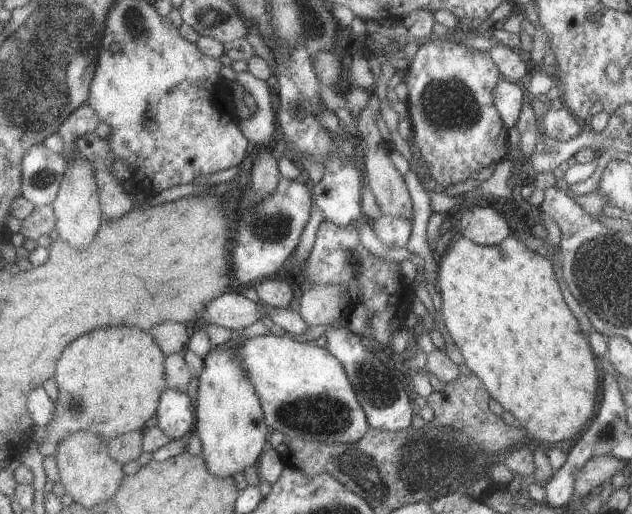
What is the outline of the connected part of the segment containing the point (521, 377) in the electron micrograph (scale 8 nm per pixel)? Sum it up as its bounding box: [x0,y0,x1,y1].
[436,235,600,446]

